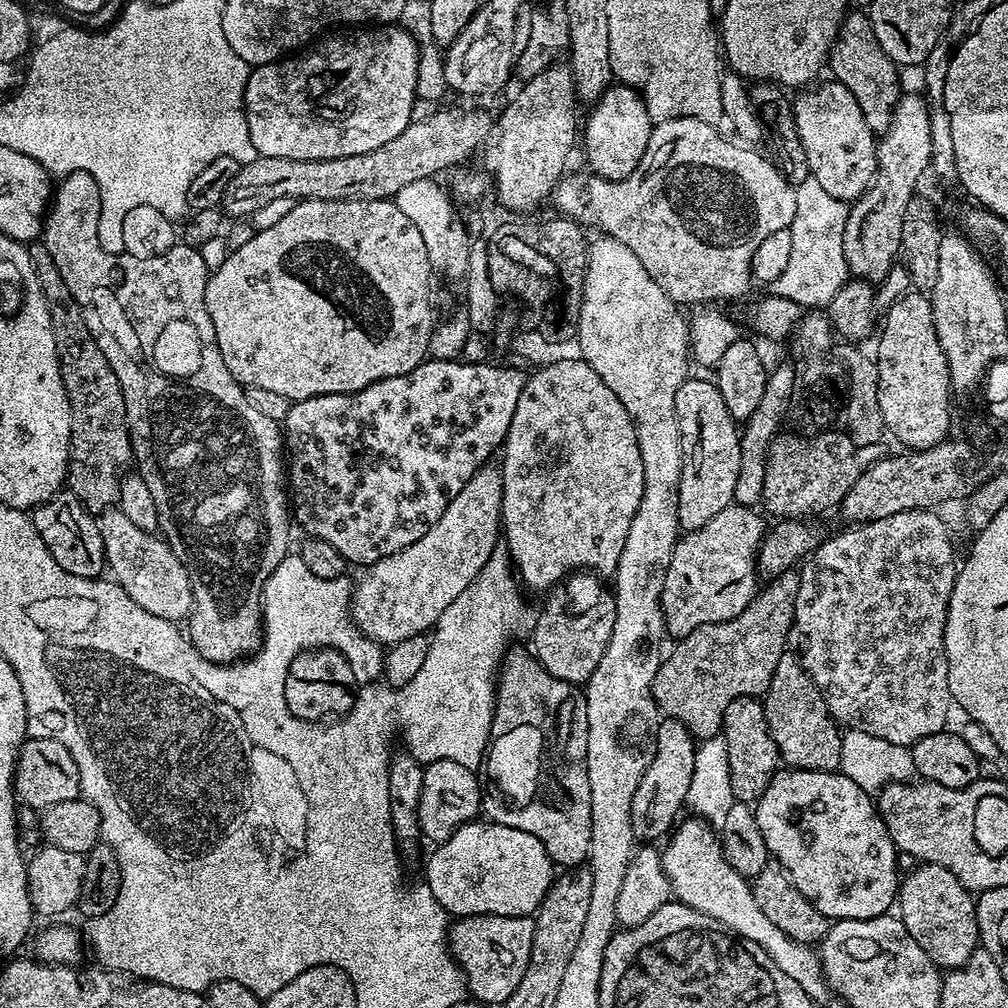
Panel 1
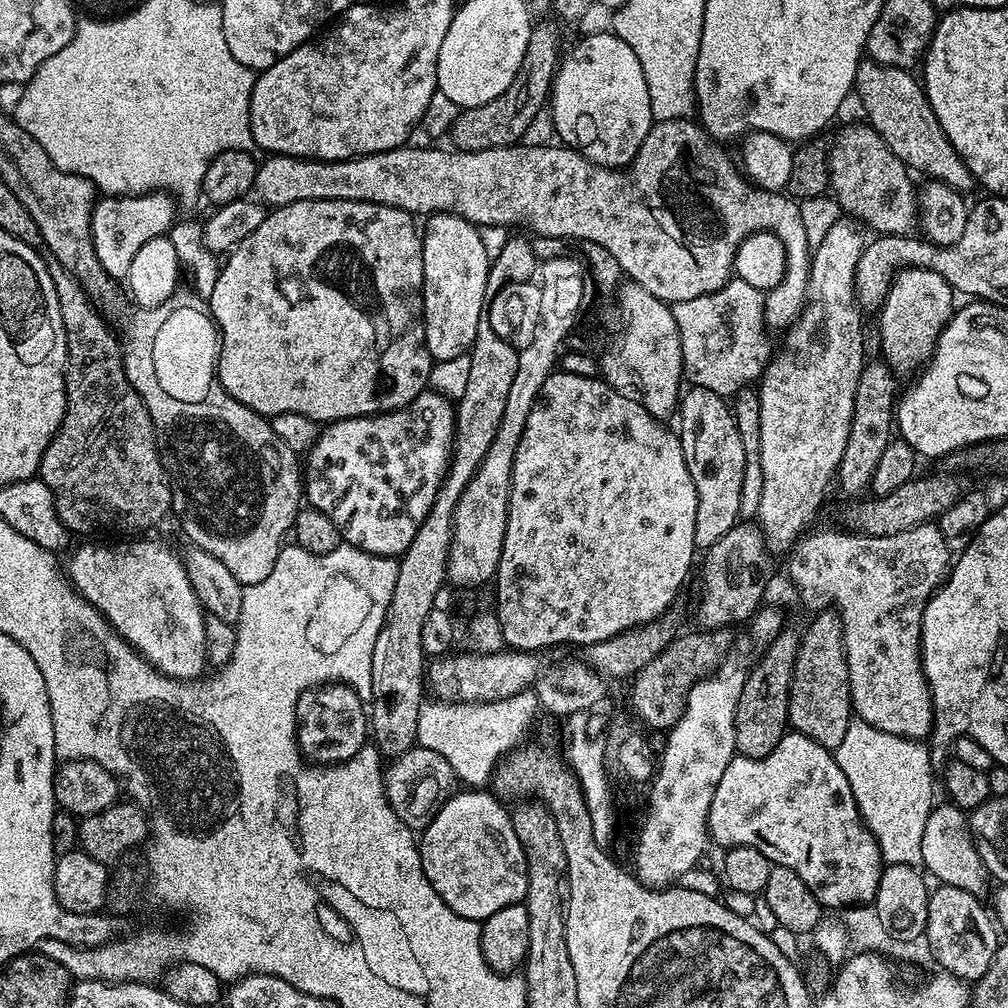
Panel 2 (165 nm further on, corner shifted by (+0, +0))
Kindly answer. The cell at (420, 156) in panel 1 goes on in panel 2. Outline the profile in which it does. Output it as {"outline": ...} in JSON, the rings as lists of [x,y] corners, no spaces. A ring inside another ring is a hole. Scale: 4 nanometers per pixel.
{"outline":[[[537,19],[530,30],[529,45],[521,68],[510,86],[493,101],[477,108],[465,108],[459,113],[450,131],[450,138],[456,143],[453,145],[459,151],[477,152],[491,148],[506,148],[523,141],[520,139],[523,138],[524,131],[535,122],[536,115],[543,108],[545,111],[550,100],[552,79],[556,77],[556,70],[562,59],[559,27],[561,28],[561,25],[555,19]]]}

